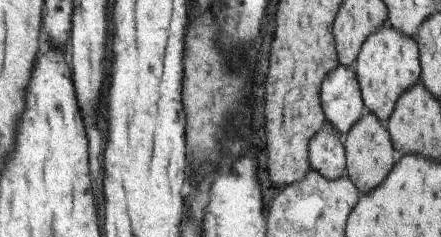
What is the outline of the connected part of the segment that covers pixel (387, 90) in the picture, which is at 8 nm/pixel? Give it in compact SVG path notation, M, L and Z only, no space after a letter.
M384 24L364 40L354 60L353 71L365 111L385 125L399 95L419 82L420 62L416 42Z

